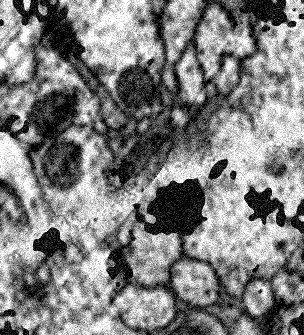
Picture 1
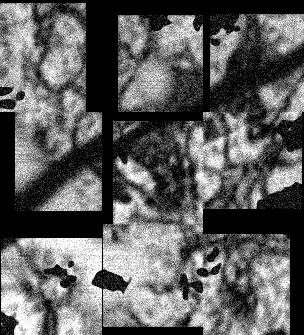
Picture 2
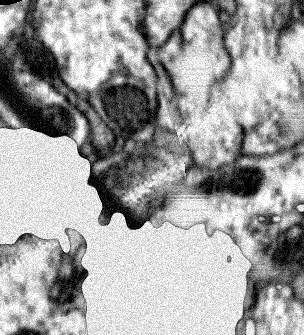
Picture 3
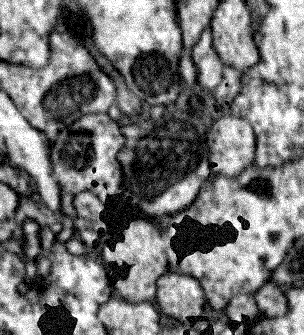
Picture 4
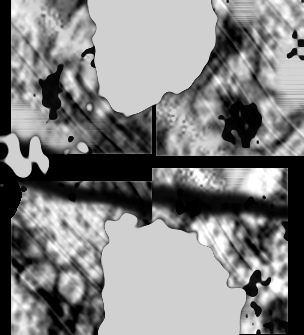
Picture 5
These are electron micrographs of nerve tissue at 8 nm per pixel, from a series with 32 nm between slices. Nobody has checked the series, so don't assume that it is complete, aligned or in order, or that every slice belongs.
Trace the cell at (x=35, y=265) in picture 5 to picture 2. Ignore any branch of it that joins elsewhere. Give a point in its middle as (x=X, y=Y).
(x=34, y=282)

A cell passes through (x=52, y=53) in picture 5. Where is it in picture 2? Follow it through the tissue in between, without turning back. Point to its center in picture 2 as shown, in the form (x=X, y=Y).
(x=64, y=58)

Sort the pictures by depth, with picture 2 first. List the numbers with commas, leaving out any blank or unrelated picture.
2, 3, 4, 1, 5

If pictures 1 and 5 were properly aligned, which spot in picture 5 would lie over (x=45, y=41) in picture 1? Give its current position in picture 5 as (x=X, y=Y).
(x=249, y=39)

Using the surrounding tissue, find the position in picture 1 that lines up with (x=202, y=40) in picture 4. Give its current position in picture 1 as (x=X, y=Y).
(x=186, y=54)

